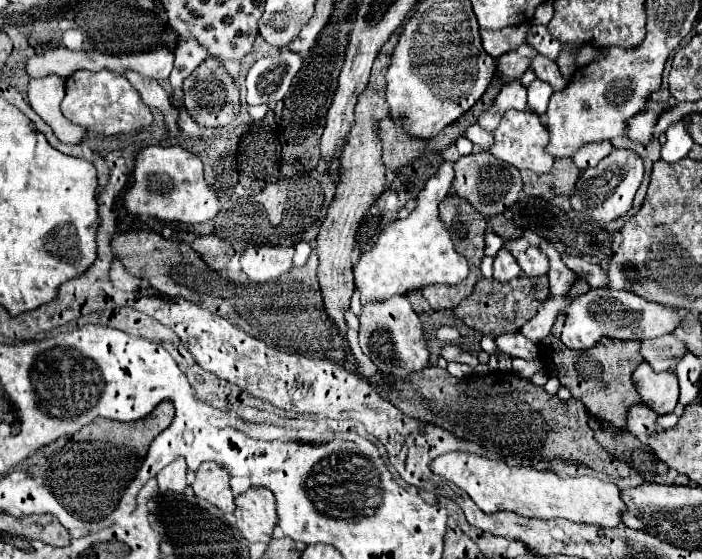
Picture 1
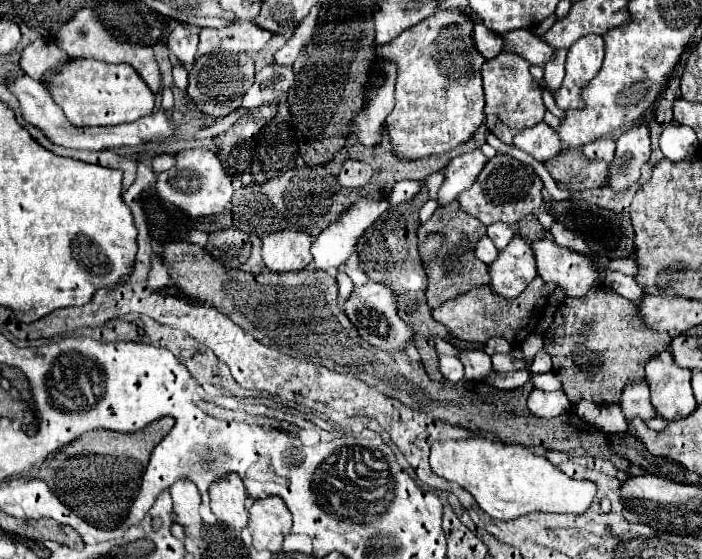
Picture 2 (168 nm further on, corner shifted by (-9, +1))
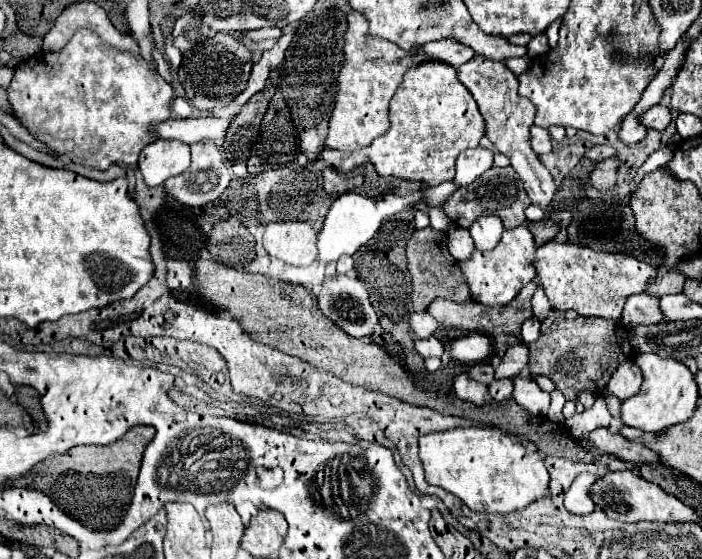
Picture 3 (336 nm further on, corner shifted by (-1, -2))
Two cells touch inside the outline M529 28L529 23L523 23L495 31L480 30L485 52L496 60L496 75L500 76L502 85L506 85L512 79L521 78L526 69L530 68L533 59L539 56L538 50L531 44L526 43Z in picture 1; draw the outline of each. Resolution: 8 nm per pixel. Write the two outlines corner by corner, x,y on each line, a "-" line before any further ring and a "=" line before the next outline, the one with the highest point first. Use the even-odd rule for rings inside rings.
523,23
495,31
480,30
485,52
495,60
500,59
505,53
517,49
522,43
526,43
529,28
529,23
=
522,43
517,49
496,60
496,75
500,76
502,85
512,79
521,78
526,69
530,68
533,59
538,56
538,50
534,46

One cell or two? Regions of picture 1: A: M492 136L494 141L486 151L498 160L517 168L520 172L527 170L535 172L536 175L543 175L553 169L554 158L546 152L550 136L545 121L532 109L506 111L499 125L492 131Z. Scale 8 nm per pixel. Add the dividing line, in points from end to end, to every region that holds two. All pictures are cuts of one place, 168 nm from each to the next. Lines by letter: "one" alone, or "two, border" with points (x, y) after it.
A: one

